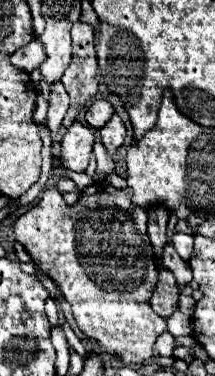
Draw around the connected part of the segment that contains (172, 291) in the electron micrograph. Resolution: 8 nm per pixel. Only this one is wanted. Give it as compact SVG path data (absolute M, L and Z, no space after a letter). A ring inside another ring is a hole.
M160 268L158 284L150 298L154 312L162 318L168 318L172 312L178 310L178 296L180 296L180 292L178 292L178 284L174 280L174 274L168 272L166 268Z

